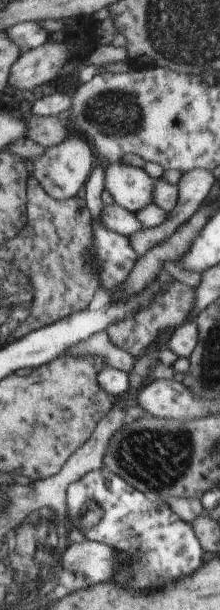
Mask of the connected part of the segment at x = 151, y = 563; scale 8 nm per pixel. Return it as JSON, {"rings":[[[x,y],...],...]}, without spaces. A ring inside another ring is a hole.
{"rings":[[[102,467],[89,471],[84,477],[68,486],[66,499],[72,526],[79,527],[86,540],[108,544],[108,547],[117,552],[117,557],[123,560],[125,566],[112,575],[109,580],[112,583],[136,591],[152,591],[176,579],[182,580],[202,567],[204,551],[198,543],[198,535],[194,535],[195,531],[192,531],[192,523],[183,521],[162,498],[154,498],[147,493],[139,492],[110,470]],[[88,500],[98,502],[105,513],[100,523],[93,528],[84,528],[79,523],[83,505]]]}

